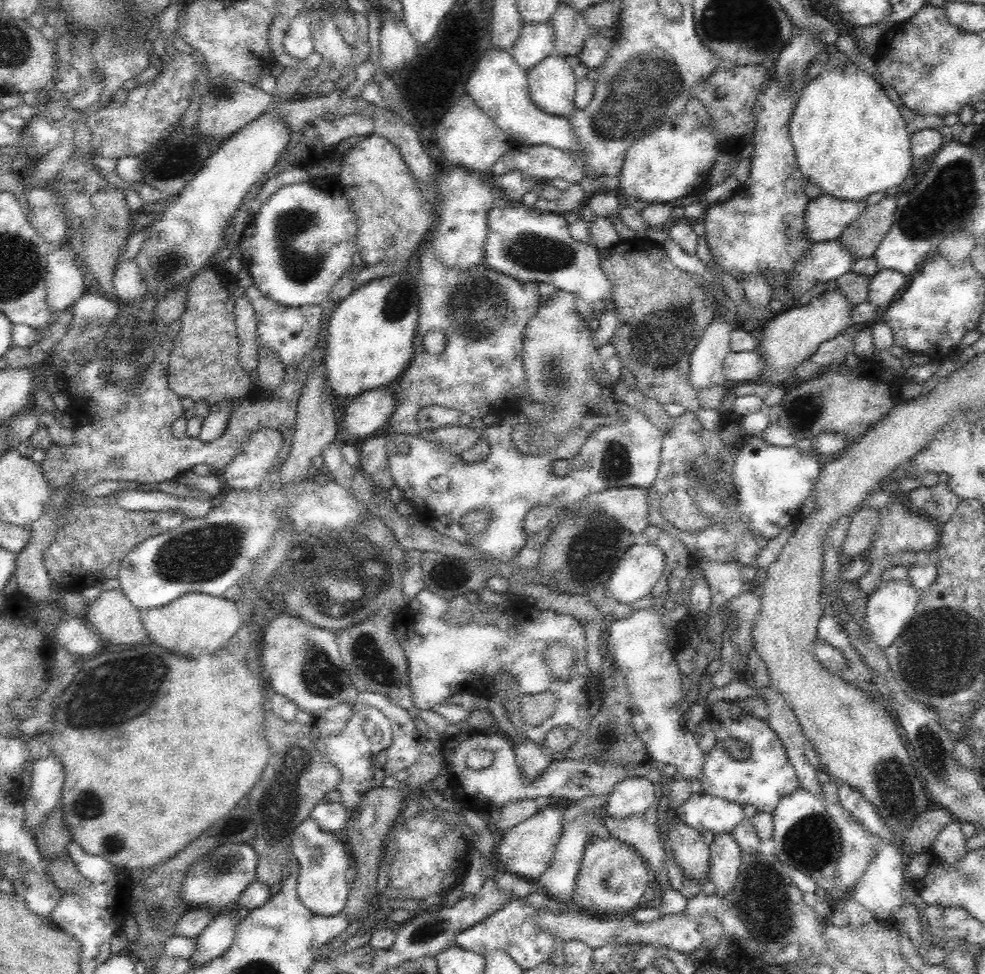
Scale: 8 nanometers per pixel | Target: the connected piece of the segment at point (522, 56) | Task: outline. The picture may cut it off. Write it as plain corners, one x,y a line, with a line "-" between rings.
550,22
525,23
514,46
510,50
514,60
524,69
531,69
547,56
556,53
554,48
554,29

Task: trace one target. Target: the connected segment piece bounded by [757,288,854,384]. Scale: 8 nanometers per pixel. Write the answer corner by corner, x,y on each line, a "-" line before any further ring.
837,288
812,296
807,302
790,306
782,314
770,319
761,330
757,331
759,345
764,352
761,356
766,361
766,370
762,372
757,382
780,384
785,378
788,378
790,372
795,370
801,362
808,360
822,343
832,340
841,334
842,330
850,327
852,308
854,305

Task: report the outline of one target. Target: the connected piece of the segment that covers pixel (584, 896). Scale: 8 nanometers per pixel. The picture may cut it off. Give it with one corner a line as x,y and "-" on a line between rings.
595,817
571,900
579,907
592,910
595,916
623,916
642,905
640,898
648,882
657,882
655,876
633,846
613,838
602,823
602,818

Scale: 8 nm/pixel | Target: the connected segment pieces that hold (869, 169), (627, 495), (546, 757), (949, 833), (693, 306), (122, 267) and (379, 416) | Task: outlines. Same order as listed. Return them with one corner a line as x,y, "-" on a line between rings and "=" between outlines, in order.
833,49
831,52
827,67
818,74
818,76
813,76
803,86
803,89
797,98
797,103
790,118
789,125
789,137
791,138
791,143
793,144
796,153
796,159
798,159
800,172
808,179
808,182
812,182
812,184
819,186
824,194
830,194
835,198
842,198
843,200
850,200
852,202
854,202
854,200
866,200
872,193
882,192
882,190
885,192
886,188
890,188
890,186
902,184
902,180
906,178
906,174
908,174
912,168
914,158
911,153
911,138
913,132
908,130
906,121
904,121
904,117
900,113
900,109
890,101
890,98
886,95
882,85
876,81
876,78
874,78
872,74
869,74
867,71
862,71
862,69
857,67
850,60
849,55
836,49
=
638,486
611,487
602,492
594,492
584,496
580,502
568,506
568,511
591,513
598,511
618,521
630,532
638,534
644,532
650,525
648,510
650,510
650,497
648,489
=
515,740
513,748
515,762
526,779
536,778
553,762
553,754
543,744
=
953,820
944,826
934,837
934,842
930,848
930,852
935,856
940,856
948,863
955,863
968,850
960,823
958,820
=
638,236
600,250
599,262
612,285
617,327
611,343
618,350
622,366
632,373
635,385
648,397
660,404
677,402
685,410
696,412
700,406
697,390
690,383
690,358
704,329
714,320
719,301
712,290
705,288
707,280
700,282
693,274
676,268
662,245
=
136,260
119,261
116,264
113,289
115,298
122,304
134,302
134,300
142,298
148,292
146,283
142,279
140,271
138,271
=
386,386
352,397
342,416
344,430
350,436
360,440
386,429
396,402
393,388
390,390

